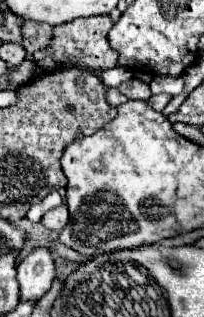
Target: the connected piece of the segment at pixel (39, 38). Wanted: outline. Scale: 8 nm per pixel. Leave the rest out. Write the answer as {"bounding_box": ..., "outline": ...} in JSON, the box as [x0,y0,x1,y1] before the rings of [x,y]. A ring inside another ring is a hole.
{"bounding_box":[22,21,52,57],"outline":[[[26,21],[22,29],[22,43],[28,51],[28,57],[40,49],[46,49],[52,41],[52,27],[48,23]]]}

